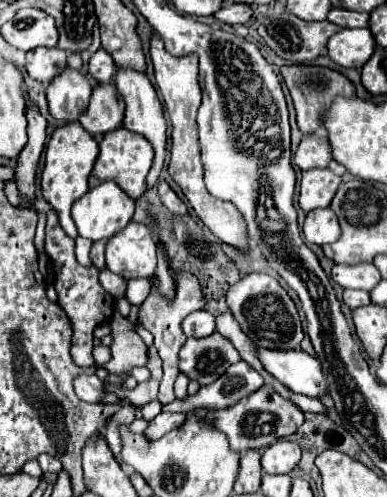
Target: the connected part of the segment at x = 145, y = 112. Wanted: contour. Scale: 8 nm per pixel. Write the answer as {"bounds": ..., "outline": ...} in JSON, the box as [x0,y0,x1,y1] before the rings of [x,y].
{"bounds":[114,69,168,189],"outline":[[[118,69],[114,85],[116,85],[118,93],[122,95],[122,99],[126,103],[126,113],[124,113],[124,123],[122,125],[128,131],[144,135],[152,143],[152,149],[156,153],[152,169],[150,169],[148,179],[146,179],[148,189],[152,189],[158,183],[158,177],[160,177],[160,171],[162,171],[162,165],[164,165],[164,155],[166,155],[166,129],[168,129],[168,125],[166,125],[166,119],[164,119],[164,113],[162,113],[162,105],[156,97],[156,91],[154,91],[152,83],[148,81],[148,77],[140,75],[140,73],[134,73],[132,69]]]}

